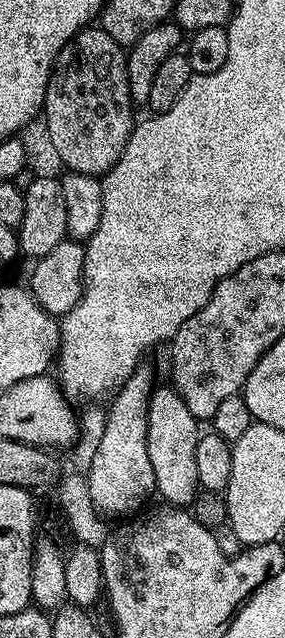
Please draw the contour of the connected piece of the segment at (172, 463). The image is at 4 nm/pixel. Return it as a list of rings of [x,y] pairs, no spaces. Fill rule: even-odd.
[[[156,386],[148,405],[148,455],[150,464],[153,465],[153,477],[155,478],[155,490],[158,497],[168,504],[186,508],[195,502],[195,496],[201,488],[197,481],[197,441],[201,434],[201,423],[189,413],[189,405],[176,393],[174,386]]]

